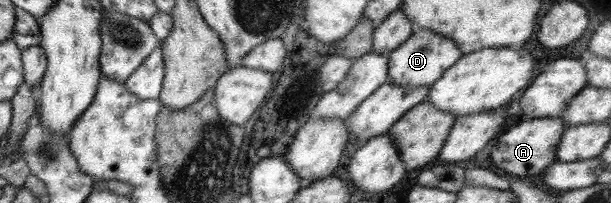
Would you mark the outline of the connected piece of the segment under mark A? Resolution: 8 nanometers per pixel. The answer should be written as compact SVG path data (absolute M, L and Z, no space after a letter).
M533 118L527 122L519 122L497 138L497 144L491 150L489 158L493 166L499 168L501 174L505 172L510 179L539 174L555 162L555 151L565 129L560 118Z

